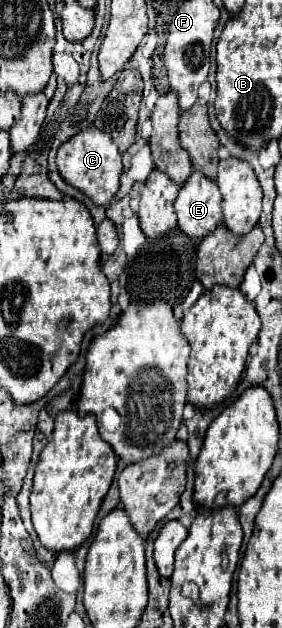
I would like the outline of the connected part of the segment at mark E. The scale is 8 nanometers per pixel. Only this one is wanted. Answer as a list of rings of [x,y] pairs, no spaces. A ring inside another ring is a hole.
[[[200,171],[190,175],[190,181],[180,189],[174,211],[178,227],[192,239],[202,239],[222,221],[222,201],[216,183],[208,181]]]

